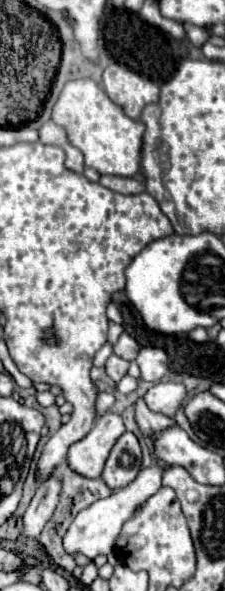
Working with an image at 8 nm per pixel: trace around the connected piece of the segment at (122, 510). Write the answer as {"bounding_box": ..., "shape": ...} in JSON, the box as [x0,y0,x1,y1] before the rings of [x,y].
{"bounding_box":[63,464,163,558],"shape":[[[153,464],[149,468],[143,468],[139,472],[139,476],[129,486],[125,486],[121,490],[115,490],[109,498],[97,500],[89,508],[81,510],[77,514],[77,518],[73,520],[73,524],[69,526],[67,534],[63,536],[63,548],[65,548],[65,552],[69,556],[83,554],[87,558],[95,558],[99,554],[107,556],[109,552],[113,552],[115,538],[119,536],[119,530],[121,530],[123,522],[127,522],[133,516],[135,508],[139,504],[143,504],[143,500],[147,500],[147,496],[155,494],[161,488],[161,474],[163,474],[163,470],[157,464]]]}

